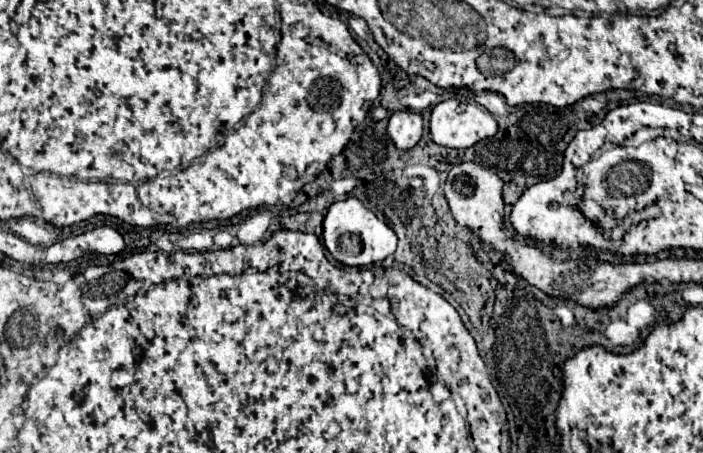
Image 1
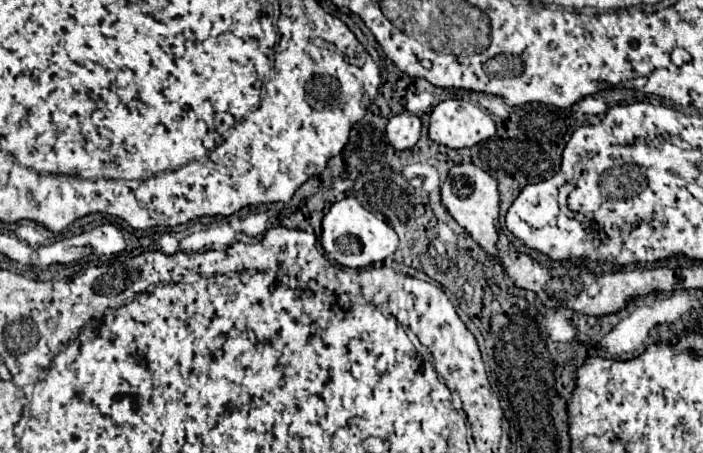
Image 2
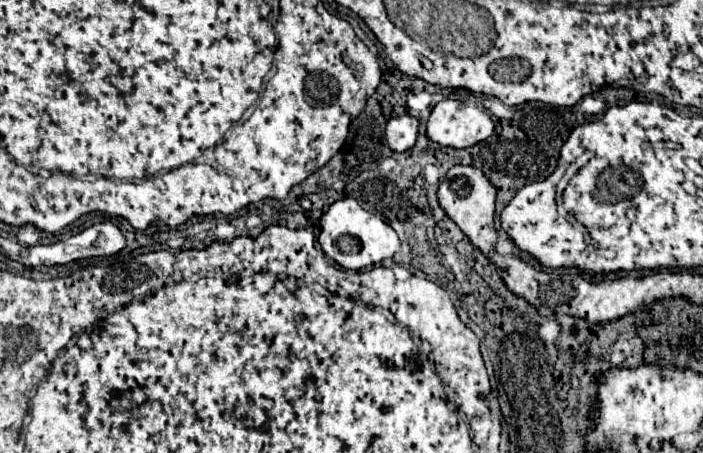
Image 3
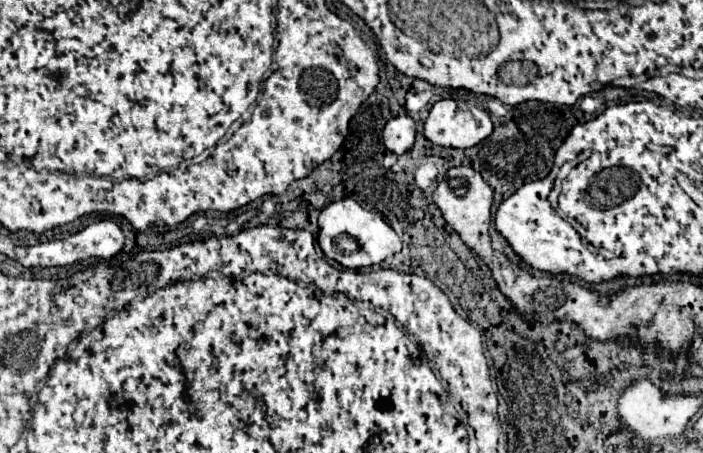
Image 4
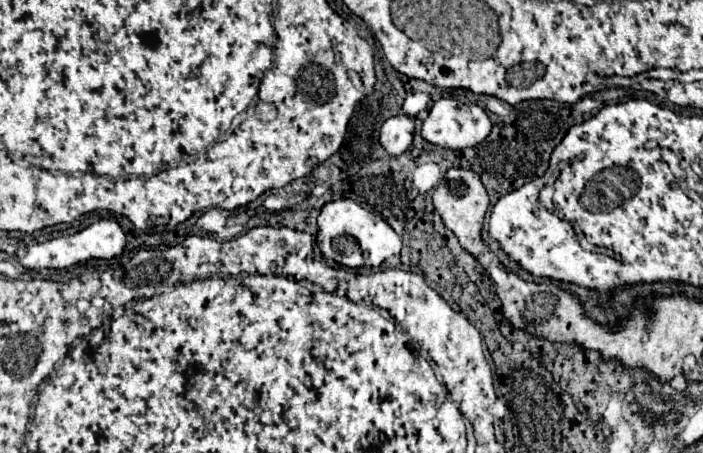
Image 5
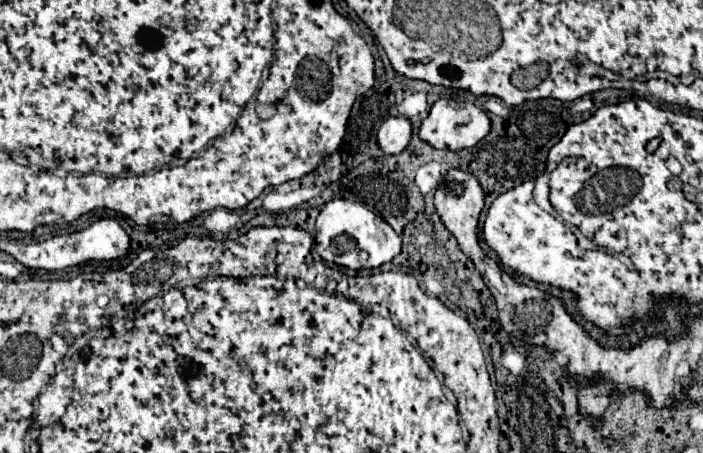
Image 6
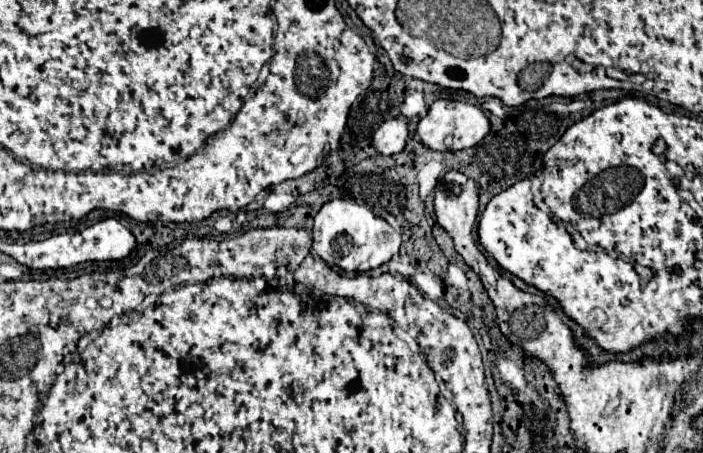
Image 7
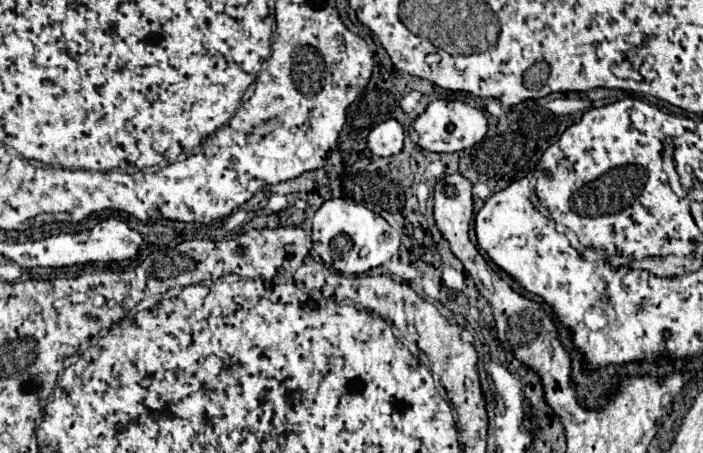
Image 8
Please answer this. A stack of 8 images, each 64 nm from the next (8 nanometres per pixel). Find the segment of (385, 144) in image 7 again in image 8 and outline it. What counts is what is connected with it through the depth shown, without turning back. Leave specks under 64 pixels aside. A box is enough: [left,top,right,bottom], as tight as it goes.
[366,120,404,158]

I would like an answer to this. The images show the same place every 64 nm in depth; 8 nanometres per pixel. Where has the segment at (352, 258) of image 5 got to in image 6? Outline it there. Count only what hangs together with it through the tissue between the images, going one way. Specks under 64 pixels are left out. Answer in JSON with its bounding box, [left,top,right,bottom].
[314,200,400,270]

